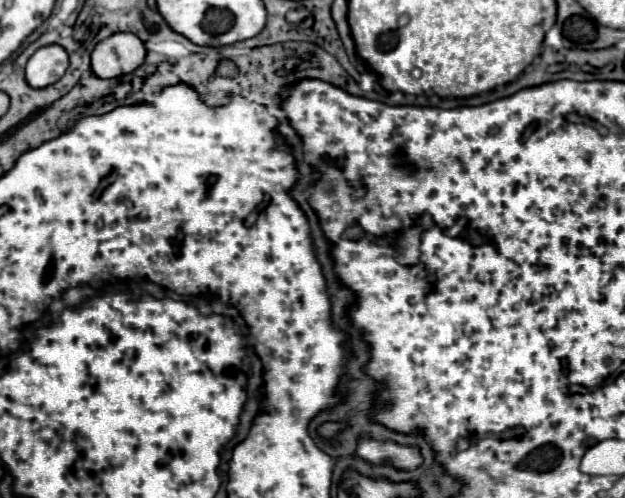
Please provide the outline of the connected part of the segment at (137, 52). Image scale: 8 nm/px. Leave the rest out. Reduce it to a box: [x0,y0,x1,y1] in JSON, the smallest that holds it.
[92,33,146,79]

